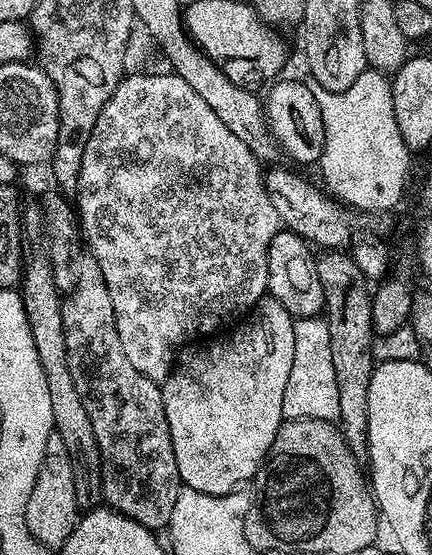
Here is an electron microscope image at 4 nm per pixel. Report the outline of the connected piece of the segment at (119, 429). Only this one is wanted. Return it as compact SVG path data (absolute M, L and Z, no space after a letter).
M95 263L84 264L79 270L75 290L66 294L63 302L65 341L69 355L69 367L73 371L73 383L77 383L77 395L89 411L93 423L93 435L99 444L99 458L103 473L103 500L121 515L133 519L152 531L166 530L173 519L173 506L181 488L177 459L173 455L173 439L169 423L165 419L165 403L160 382L149 379L137 371L125 359L121 339L117 335L117 323L113 311L113 299L109 299L109 287Z

